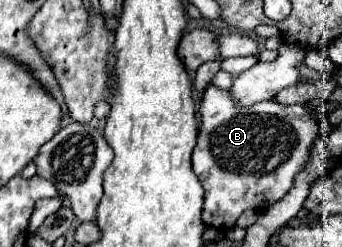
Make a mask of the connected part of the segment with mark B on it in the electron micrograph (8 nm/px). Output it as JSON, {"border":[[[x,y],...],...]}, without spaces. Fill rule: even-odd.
{"border":[[[208,85],[200,107],[198,139],[192,151],[192,167],[204,187],[202,221],[206,223],[206,227],[228,231],[236,225],[236,219],[246,209],[266,211],[276,201],[280,201],[292,187],[294,177],[302,171],[304,163],[310,159],[310,151],[318,139],[320,139],[318,119],[304,105],[280,107],[276,101],[260,101],[254,103],[252,107],[238,107],[236,103],[232,103],[228,91],[220,91],[218,87]]]}

